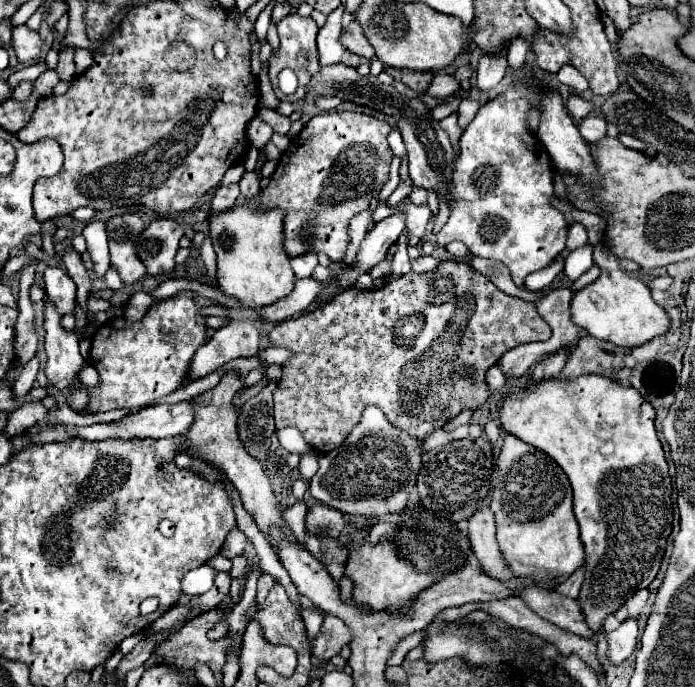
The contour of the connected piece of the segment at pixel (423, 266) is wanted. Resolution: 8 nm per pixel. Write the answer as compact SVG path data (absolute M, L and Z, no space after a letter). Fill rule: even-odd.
M418 257L416 261L412 261L412 271L416 273L430 273L440 265L440 259L434 257Z

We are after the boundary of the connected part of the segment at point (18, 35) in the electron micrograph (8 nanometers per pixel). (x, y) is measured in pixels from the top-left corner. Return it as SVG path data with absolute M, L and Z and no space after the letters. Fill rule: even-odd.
M26 25L12 29L12 43L20 63L28 65L42 59L42 39L36 31L30 31Z

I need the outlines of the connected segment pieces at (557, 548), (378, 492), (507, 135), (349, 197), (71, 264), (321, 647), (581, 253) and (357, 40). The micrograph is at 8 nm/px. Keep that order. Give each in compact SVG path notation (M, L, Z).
M506 435L502 453L498 457L498 469L500 473L494 485L490 509L496 517L496 539L510 569L518 577L530 577L536 583L552 581L556 575L572 575L576 567L584 565L584 549L580 543L578 523L572 511L572 489L566 473L552 457L524 443L516 435Z
M368 405L344 443L318 457L320 467L310 479L310 493L328 507L366 519L376 519L388 513L406 513L424 453L422 439L394 427L380 407Z
M512 81L504 93L486 101L480 107L480 111L460 137L460 157L454 169L456 201L454 205L450 205L448 223L436 235L436 243L440 247L452 241L462 241L472 255L504 263L510 269L512 281L518 287L524 287L526 275L548 267L564 251L568 237L568 221L564 213L552 203L554 169L550 155L536 139L536 135L528 129L530 111L532 105L526 99L518 81Z
M326 111L314 115L306 127L292 137L288 151L282 153L278 167L270 179L270 185L260 195L260 207L280 207L284 209L284 249L290 257L298 257L302 253L324 253L334 263L344 261L344 253L348 247L348 223L360 211L366 211L370 199L378 197L382 187L388 181L392 149L388 147L388 133L392 125L384 119L358 113L358 111Z
M70 247L70 249L64 253L62 261L64 261L64 265L66 265L68 275L74 279L74 283L76 283L76 287L78 287L78 295L76 295L78 303L80 303L82 307L86 307L88 295L90 295L90 291L92 291L92 281L90 281L88 269L84 267L84 263L82 263L82 259L80 259L80 253L76 253L76 251Z
M324 613L322 629L320 629L320 635L316 637L314 649L312 649L312 653L318 657L318 663L324 663L330 657L338 655L342 651L342 647L350 645L350 643L352 643L352 631L348 629L348 625L342 619Z
M592 245L580 247L580 249L572 251L572 253L566 257L564 275L566 275L570 281L576 281L576 279L578 279L580 275L584 275L592 265L594 265L594 259L592 259Z
M356 19L350 23L348 29L342 31L342 45L346 45L348 51L352 51L352 53L356 53L360 57L368 57L368 59L376 57L376 51L366 41L366 35L362 31L362 25Z

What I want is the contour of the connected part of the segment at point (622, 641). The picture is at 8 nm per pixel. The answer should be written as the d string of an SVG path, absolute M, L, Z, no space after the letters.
M626 619L616 631L610 631L606 635L606 639L608 639L606 657L614 665L622 663L624 659L628 659L634 653L634 649L636 649L636 637L638 637L636 621L634 619Z

